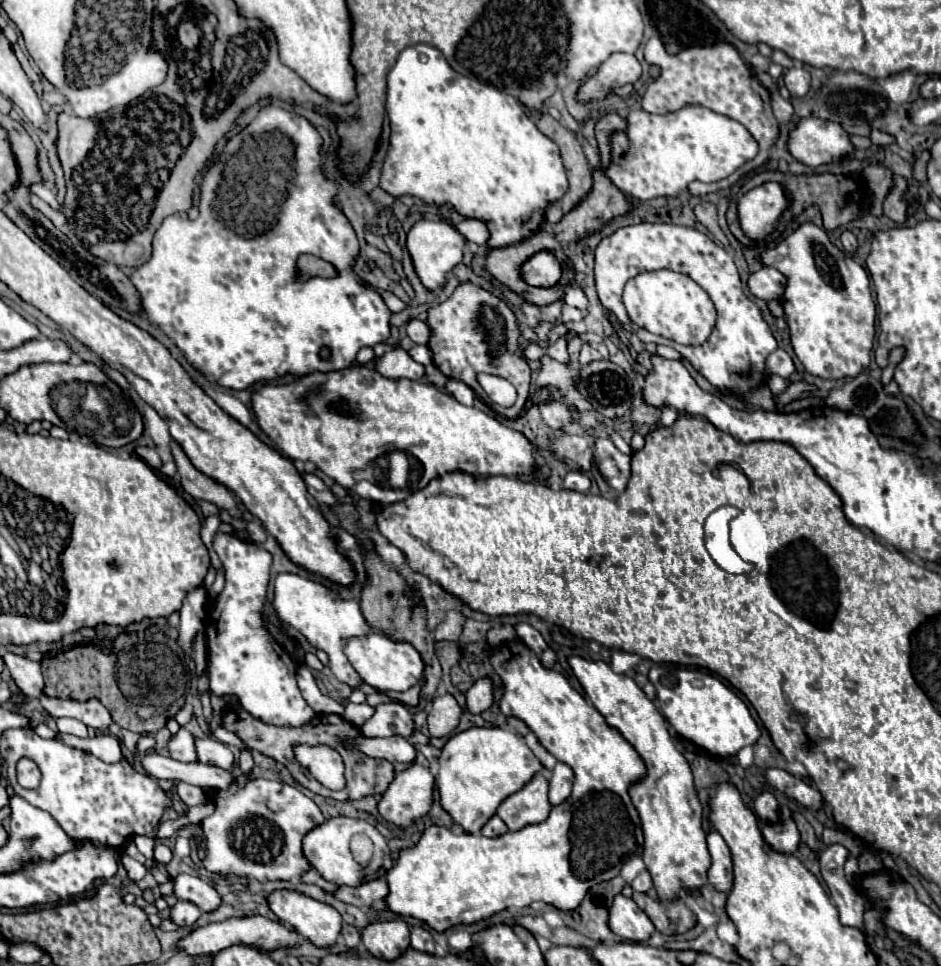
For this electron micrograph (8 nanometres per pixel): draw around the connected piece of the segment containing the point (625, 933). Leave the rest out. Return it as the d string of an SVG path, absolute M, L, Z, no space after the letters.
M618 894L610 908L608 926L614 934L632 942L646 942L656 930L650 918L636 906L632 898Z

